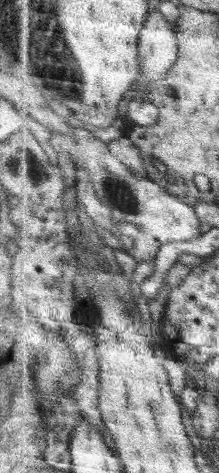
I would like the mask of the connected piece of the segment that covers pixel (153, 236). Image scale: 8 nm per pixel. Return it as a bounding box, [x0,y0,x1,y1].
[44,127,203,262]

